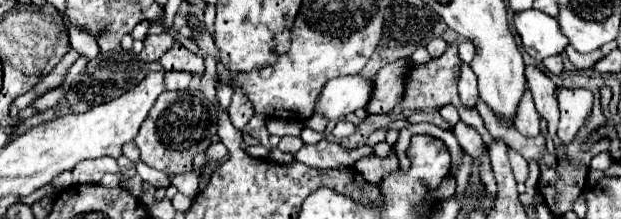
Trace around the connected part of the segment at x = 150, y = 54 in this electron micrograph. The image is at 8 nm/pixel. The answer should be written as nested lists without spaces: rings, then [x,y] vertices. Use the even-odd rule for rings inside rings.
[[[161,33],[161,35],[149,35],[143,43],[145,43],[145,47],[143,47],[139,57],[143,61],[151,63],[151,61],[157,61],[163,53],[167,53],[173,47],[175,39],[169,33]]]

